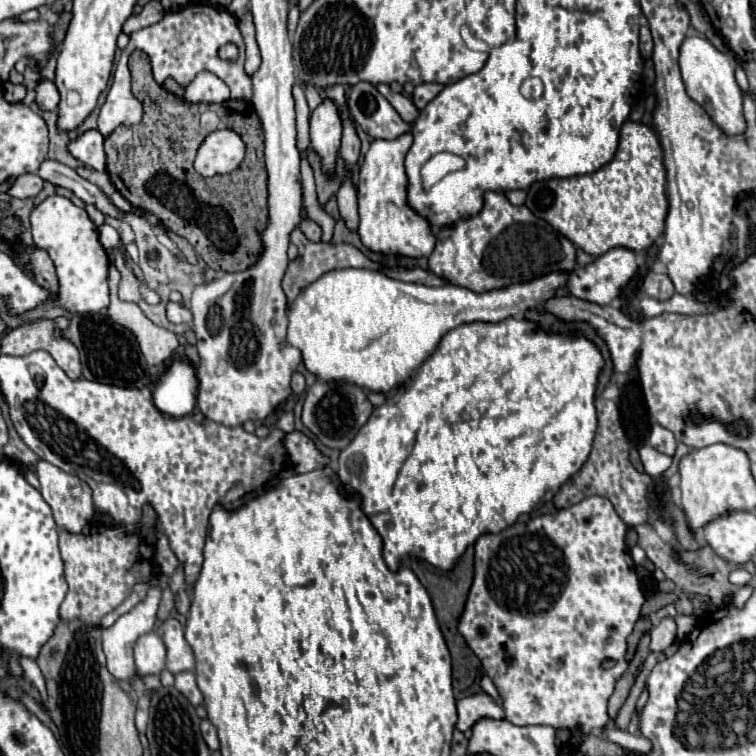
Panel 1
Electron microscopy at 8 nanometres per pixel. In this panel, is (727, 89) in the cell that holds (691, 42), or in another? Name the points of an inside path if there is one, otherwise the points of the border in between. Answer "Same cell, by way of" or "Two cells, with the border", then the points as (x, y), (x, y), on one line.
Same cell, by way of (714, 62)

